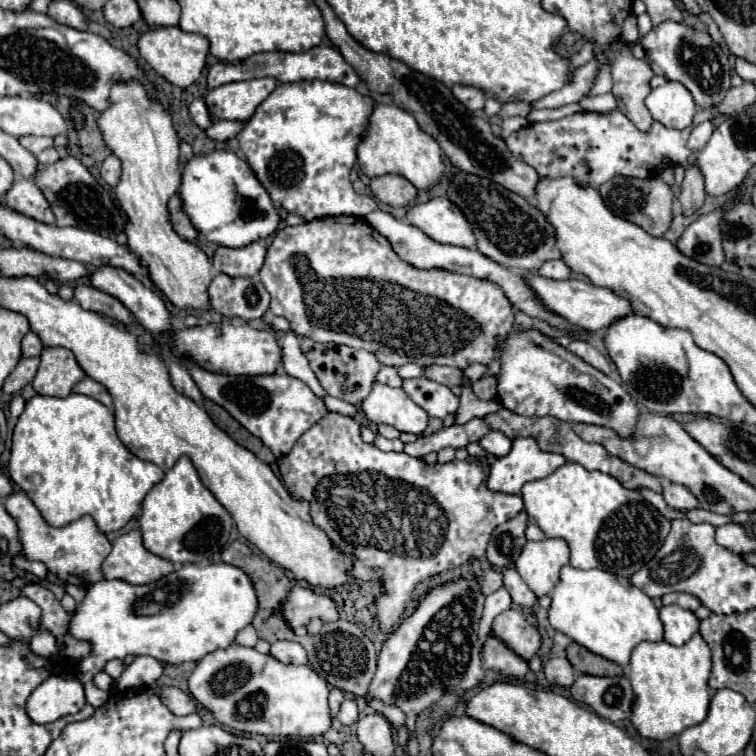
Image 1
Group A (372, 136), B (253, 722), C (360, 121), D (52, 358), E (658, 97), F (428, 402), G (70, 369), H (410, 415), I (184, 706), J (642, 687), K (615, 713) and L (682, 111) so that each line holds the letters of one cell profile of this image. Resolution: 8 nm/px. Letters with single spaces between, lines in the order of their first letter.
A
B
C
D G
E L
F
H
I
J
K

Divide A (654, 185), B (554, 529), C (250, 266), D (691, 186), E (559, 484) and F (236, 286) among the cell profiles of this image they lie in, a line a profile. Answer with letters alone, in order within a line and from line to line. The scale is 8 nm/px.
A
B E
C
D
F

